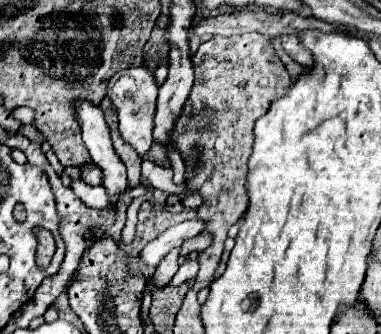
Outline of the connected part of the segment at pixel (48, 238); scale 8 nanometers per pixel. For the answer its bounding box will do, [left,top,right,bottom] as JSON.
[35,228,55,270]

